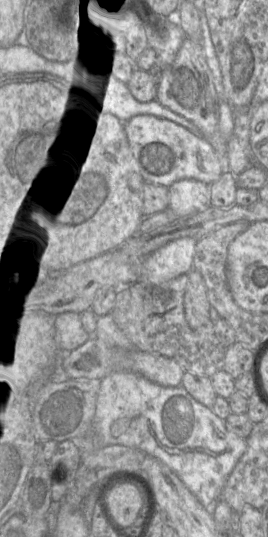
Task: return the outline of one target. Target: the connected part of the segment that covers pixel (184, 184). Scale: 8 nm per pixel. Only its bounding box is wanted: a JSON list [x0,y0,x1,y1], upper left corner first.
[168,179,210,218]

